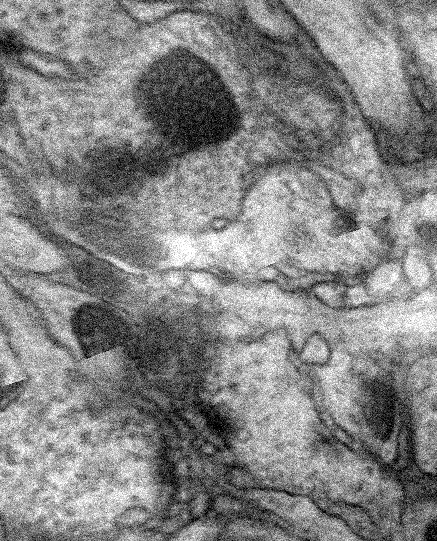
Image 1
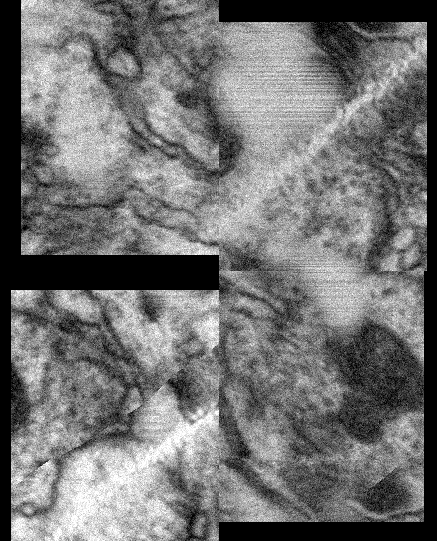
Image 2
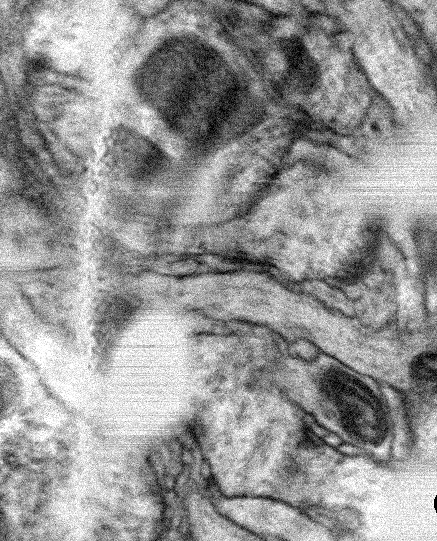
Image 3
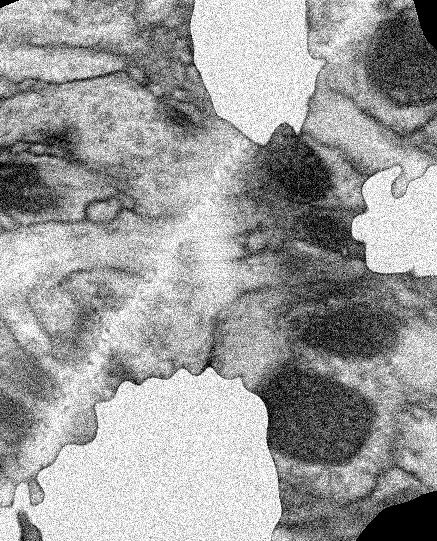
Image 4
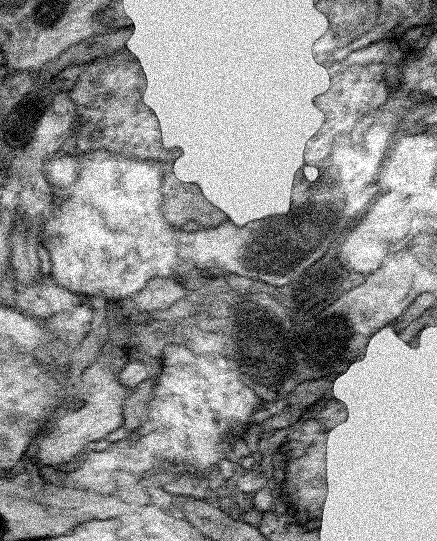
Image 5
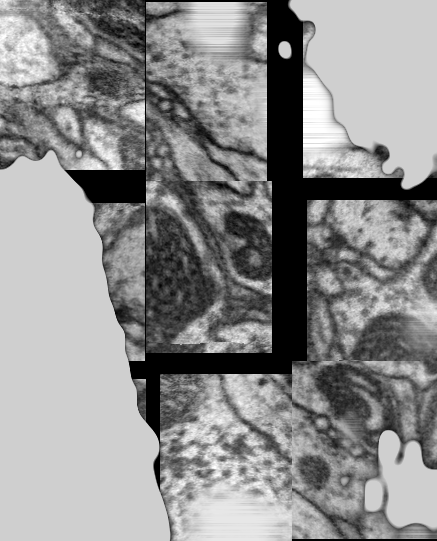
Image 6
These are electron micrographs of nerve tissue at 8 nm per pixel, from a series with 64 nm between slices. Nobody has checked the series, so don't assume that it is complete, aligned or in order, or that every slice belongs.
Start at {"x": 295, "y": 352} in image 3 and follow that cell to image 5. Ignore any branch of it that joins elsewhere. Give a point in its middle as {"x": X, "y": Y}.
{"x": 134, "y": 372}

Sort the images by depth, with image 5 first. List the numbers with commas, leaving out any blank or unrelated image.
5, 2, 1, 4, 3, 6

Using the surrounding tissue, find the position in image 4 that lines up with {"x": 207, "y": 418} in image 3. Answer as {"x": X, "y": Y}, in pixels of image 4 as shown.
{"x": 174, "y": 128}

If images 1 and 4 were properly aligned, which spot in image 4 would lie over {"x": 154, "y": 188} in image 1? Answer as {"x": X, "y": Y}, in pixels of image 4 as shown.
{"x": 293, "y": 325}

